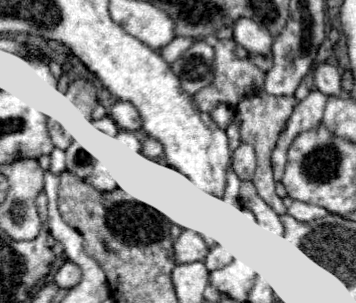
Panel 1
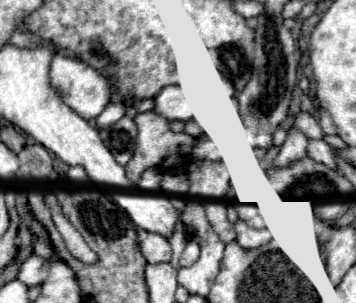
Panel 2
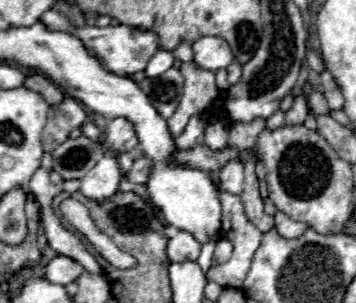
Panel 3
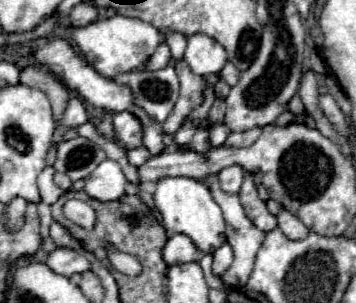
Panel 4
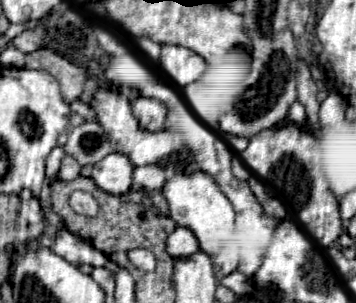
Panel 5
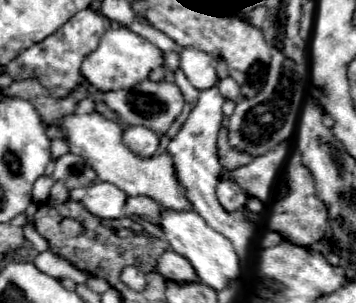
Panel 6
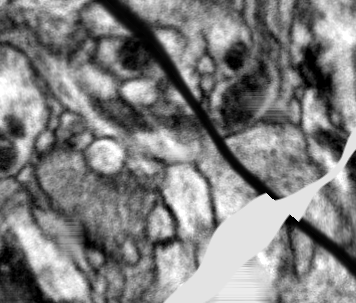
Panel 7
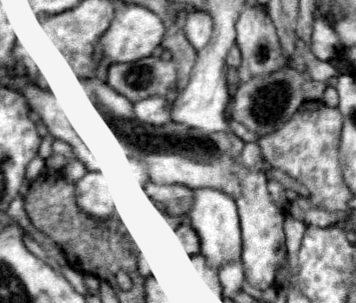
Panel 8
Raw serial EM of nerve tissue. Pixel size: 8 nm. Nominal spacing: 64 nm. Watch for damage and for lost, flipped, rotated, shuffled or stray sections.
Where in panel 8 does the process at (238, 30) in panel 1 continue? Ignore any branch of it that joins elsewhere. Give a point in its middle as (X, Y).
(199, 28)

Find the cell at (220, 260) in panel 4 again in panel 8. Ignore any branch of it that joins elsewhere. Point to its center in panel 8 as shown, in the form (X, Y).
(233, 280)

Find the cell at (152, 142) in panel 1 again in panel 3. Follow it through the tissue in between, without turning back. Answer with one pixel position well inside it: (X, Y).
(141, 170)

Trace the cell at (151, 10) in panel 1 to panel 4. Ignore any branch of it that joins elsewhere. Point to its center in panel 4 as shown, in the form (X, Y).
(122, 43)

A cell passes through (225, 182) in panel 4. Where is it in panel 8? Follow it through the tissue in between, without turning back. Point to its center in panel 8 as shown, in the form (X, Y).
(253, 156)

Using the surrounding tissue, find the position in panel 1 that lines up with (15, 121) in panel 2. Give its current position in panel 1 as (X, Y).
(76, 47)

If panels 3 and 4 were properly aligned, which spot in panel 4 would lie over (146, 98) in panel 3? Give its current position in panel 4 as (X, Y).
(143, 99)

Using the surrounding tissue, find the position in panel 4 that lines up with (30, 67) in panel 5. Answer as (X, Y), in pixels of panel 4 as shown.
(20, 83)

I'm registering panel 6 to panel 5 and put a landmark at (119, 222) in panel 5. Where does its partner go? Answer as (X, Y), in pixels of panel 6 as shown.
(109, 241)

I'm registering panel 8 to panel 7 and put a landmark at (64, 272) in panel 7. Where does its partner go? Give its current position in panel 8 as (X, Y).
(61, 295)

